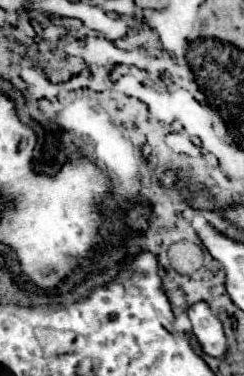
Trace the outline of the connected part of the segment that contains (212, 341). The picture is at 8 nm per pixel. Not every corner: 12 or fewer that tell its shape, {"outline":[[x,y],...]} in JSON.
{"outline":[[208,302],[188,308],[192,334],[208,356],[224,356],[223,325]]}

